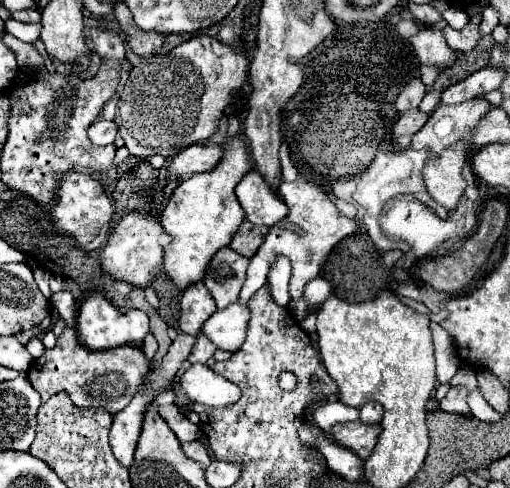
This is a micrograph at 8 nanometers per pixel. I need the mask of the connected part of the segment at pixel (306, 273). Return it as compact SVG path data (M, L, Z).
M297 178L295 182L283 182L283 184L279 186L279 194L281 194L281 198L285 200L285 204L289 206L289 216L287 216L287 218L289 218L293 224L301 226L303 232L305 232L305 236L299 238L299 236L293 234L293 232L279 230L277 226L273 226L273 228L269 230L265 242L261 244L259 252L267 252L267 258L269 258L271 264L273 264L279 256L289 258L289 262L291 262L291 266L293 266L293 274L291 274L291 282L289 282L289 294L291 294L293 300L297 300L297 298L303 296L303 286L305 286L305 282L311 280L311 278L315 278L315 276L319 276L321 266L325 264L325 260L327 260L329 252L333 250L333 246L335 246L339 240L343 240L345 236L353 234L357 224L355 224L355 220L341 216L339 210L335 208L335 204L327 198L327 194L325 194L319 186L315 186L315 184L311 184L311 182L303 180L303 178Z

